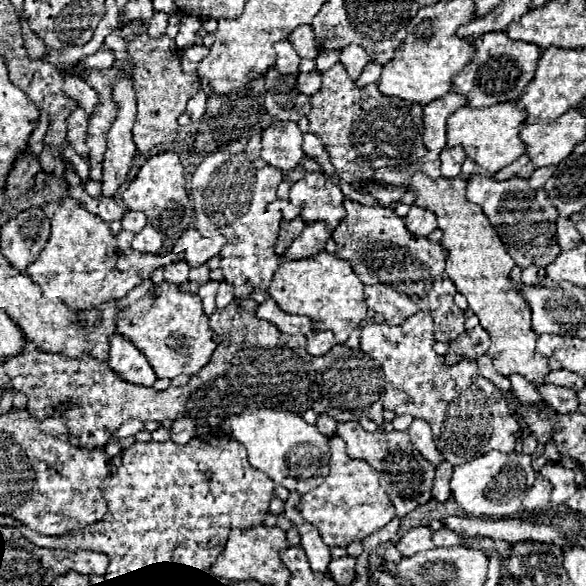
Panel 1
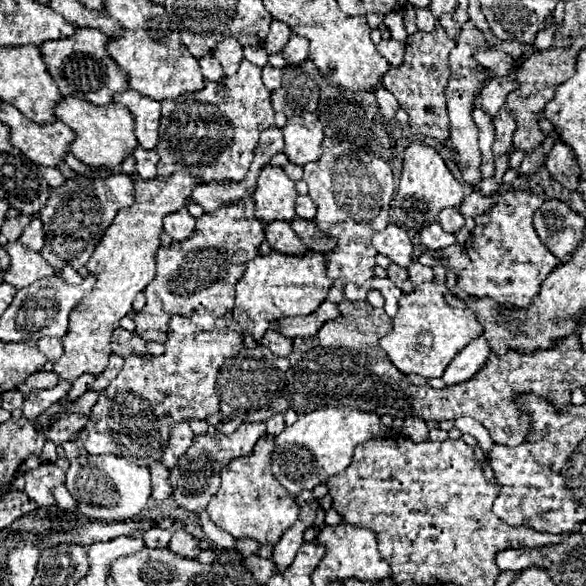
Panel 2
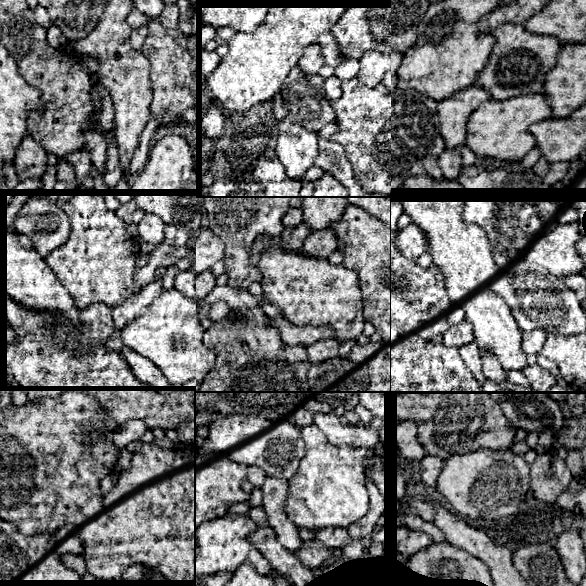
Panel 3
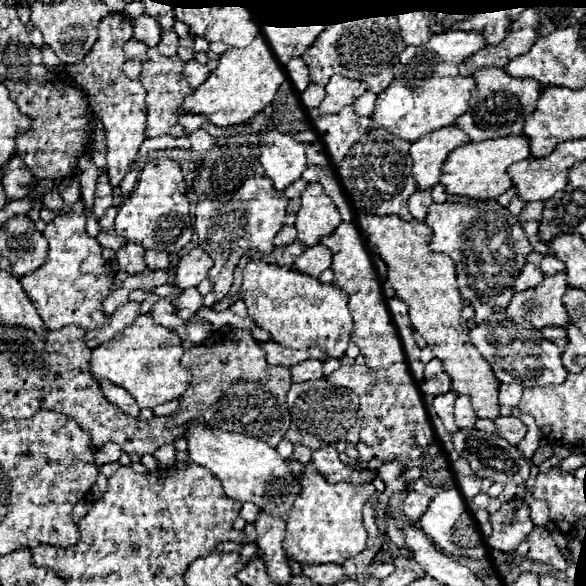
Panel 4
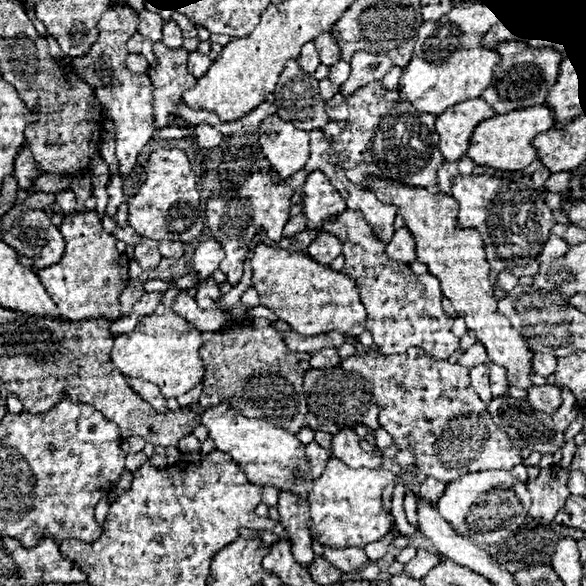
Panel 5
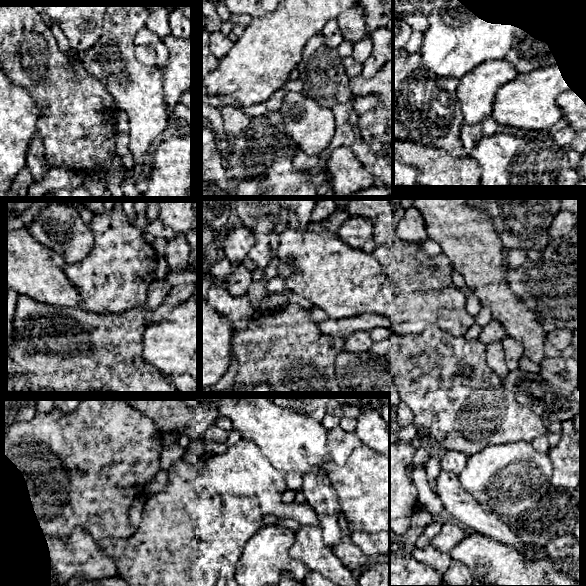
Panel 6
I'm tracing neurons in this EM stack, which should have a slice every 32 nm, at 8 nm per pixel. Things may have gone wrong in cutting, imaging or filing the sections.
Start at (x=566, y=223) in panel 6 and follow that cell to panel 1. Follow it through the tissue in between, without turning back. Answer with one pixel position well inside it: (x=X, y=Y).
(x=569, y=237)

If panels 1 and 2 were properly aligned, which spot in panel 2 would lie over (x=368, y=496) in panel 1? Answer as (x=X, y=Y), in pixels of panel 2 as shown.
(x=233, y=498)

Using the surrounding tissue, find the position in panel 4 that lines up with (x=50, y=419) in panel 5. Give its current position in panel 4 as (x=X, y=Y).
(x=26, y=425)

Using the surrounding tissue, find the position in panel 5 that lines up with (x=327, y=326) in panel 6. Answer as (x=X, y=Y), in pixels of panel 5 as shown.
(x=295, y=341)

